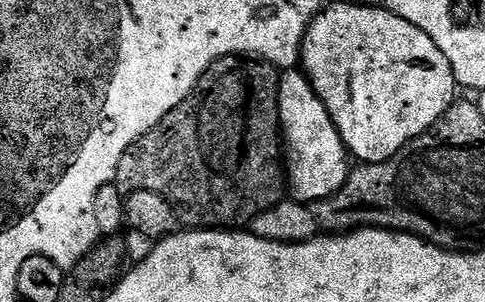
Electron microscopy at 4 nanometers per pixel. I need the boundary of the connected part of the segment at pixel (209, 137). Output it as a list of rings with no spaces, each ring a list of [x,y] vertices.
[[[238,57],[221,58],[206,70],[191,94],[173,112],[169,112],[152,130],[143,134],[125,152],[115,173],[115,182],[124,191],[144,190],[165,196],[175,209],[176,219],[188,229],[238,229],[250,225],[261,212],[276,206],[285,198],[285,170],[276,155],[249,156],[253,148],[245,145],[247,95],[269,96],[279,100],[280,67],[262,60],[252,61],[243,75]]]

